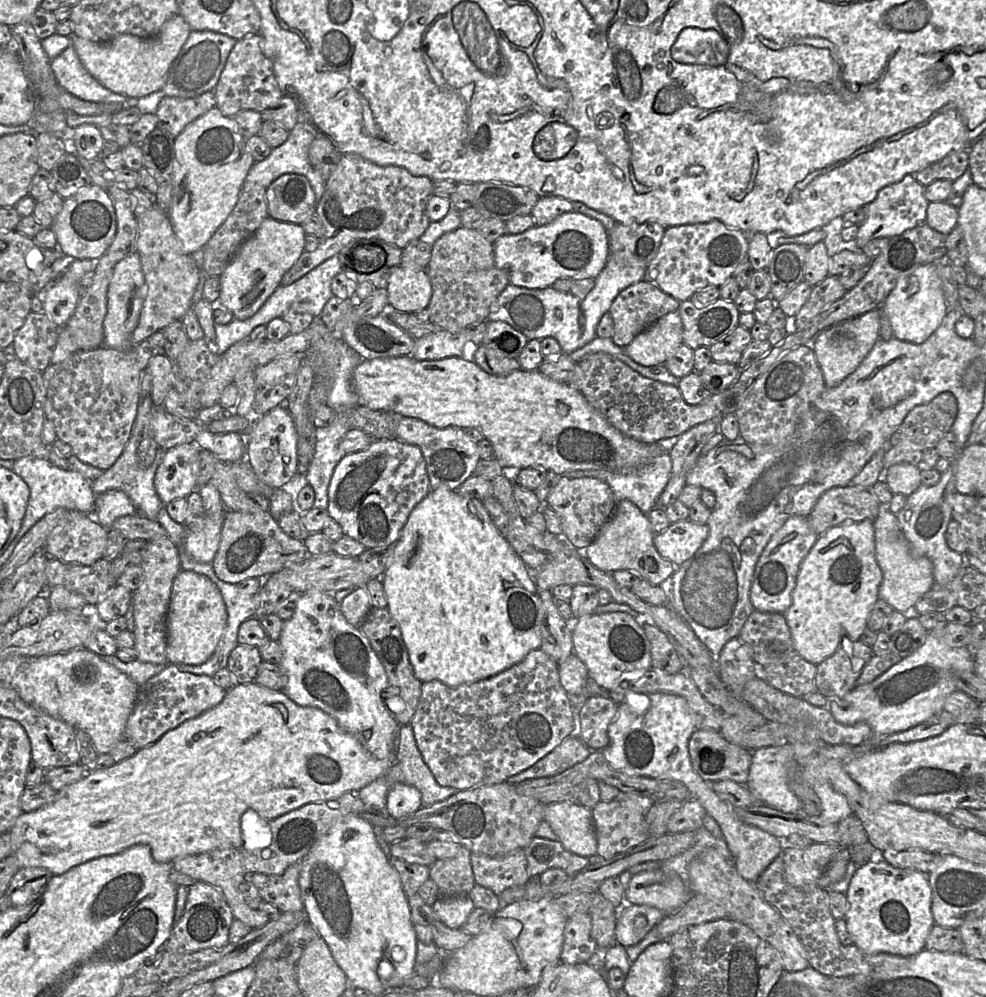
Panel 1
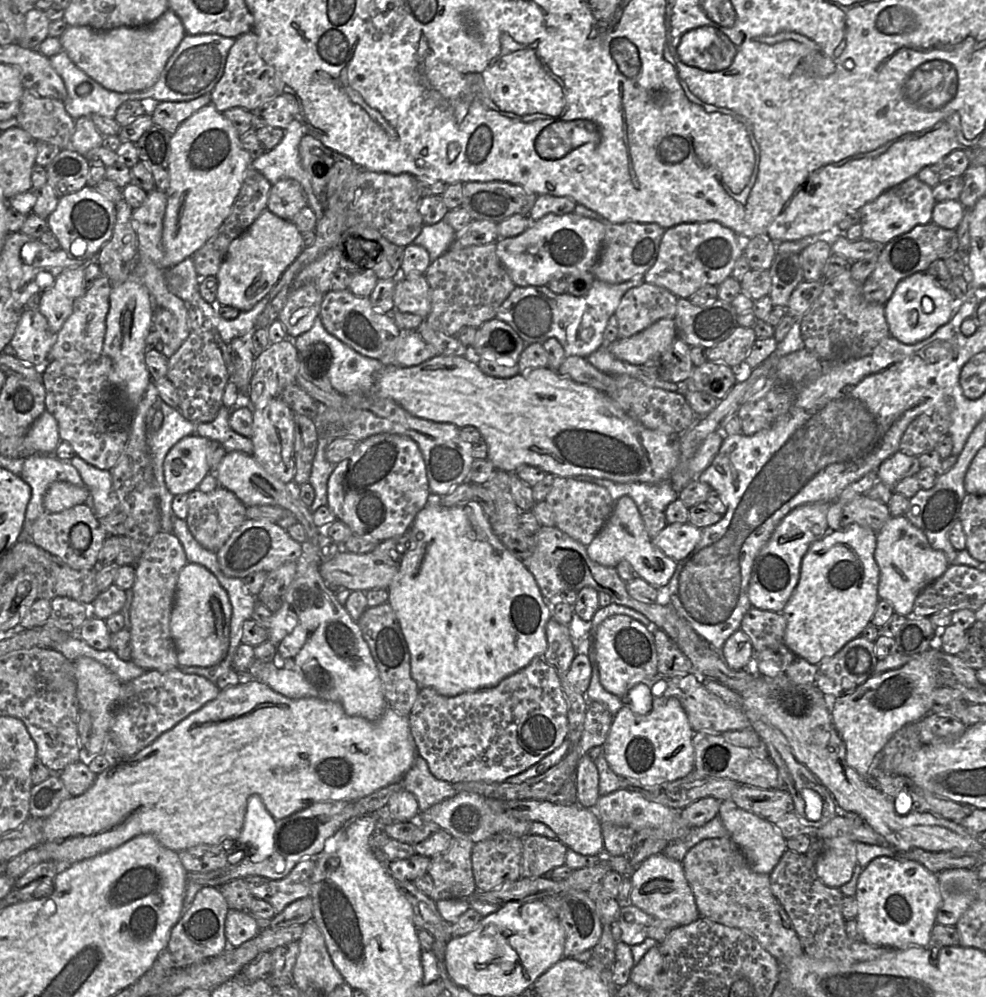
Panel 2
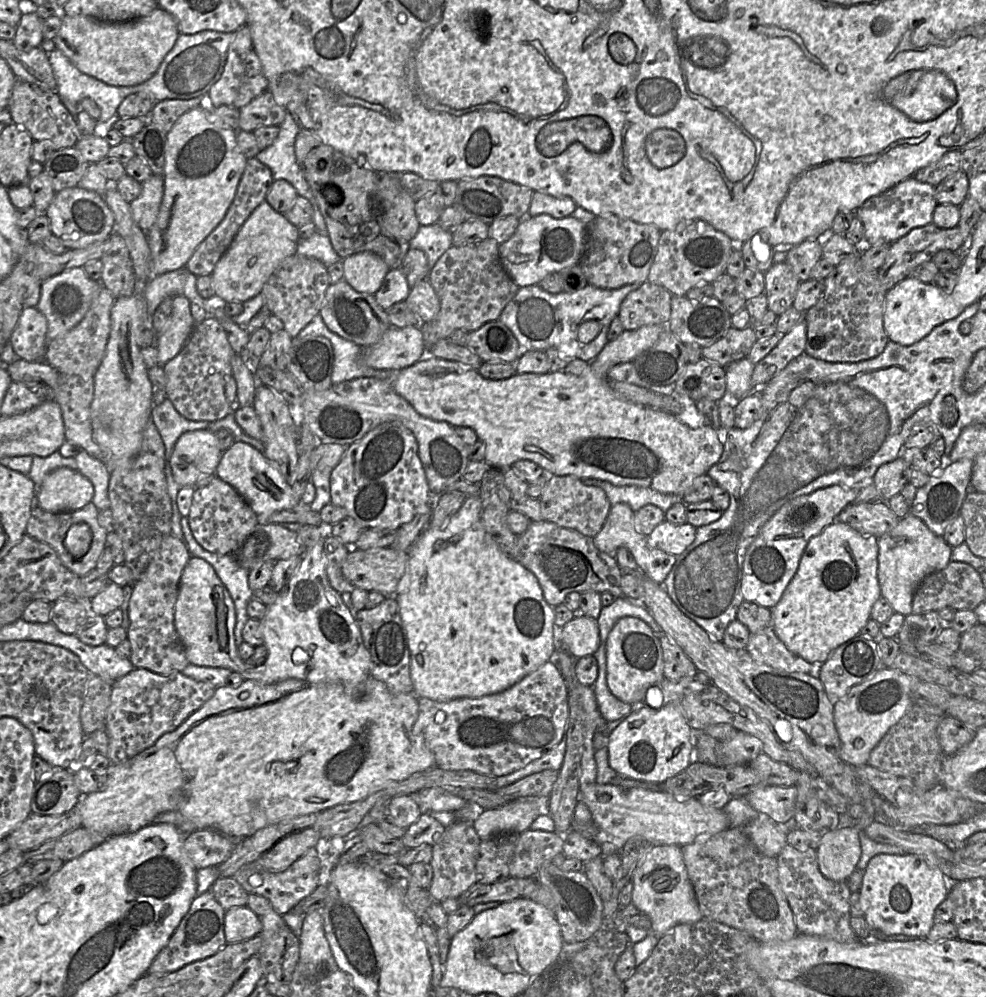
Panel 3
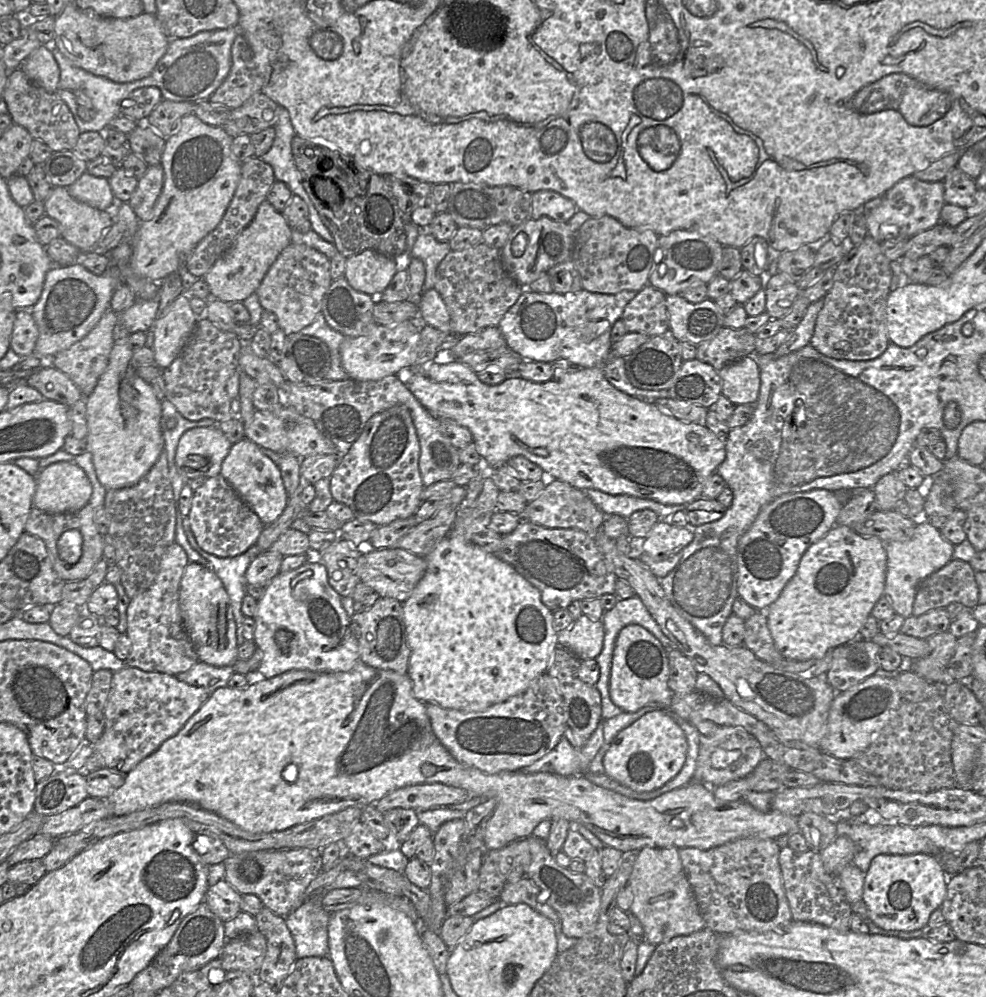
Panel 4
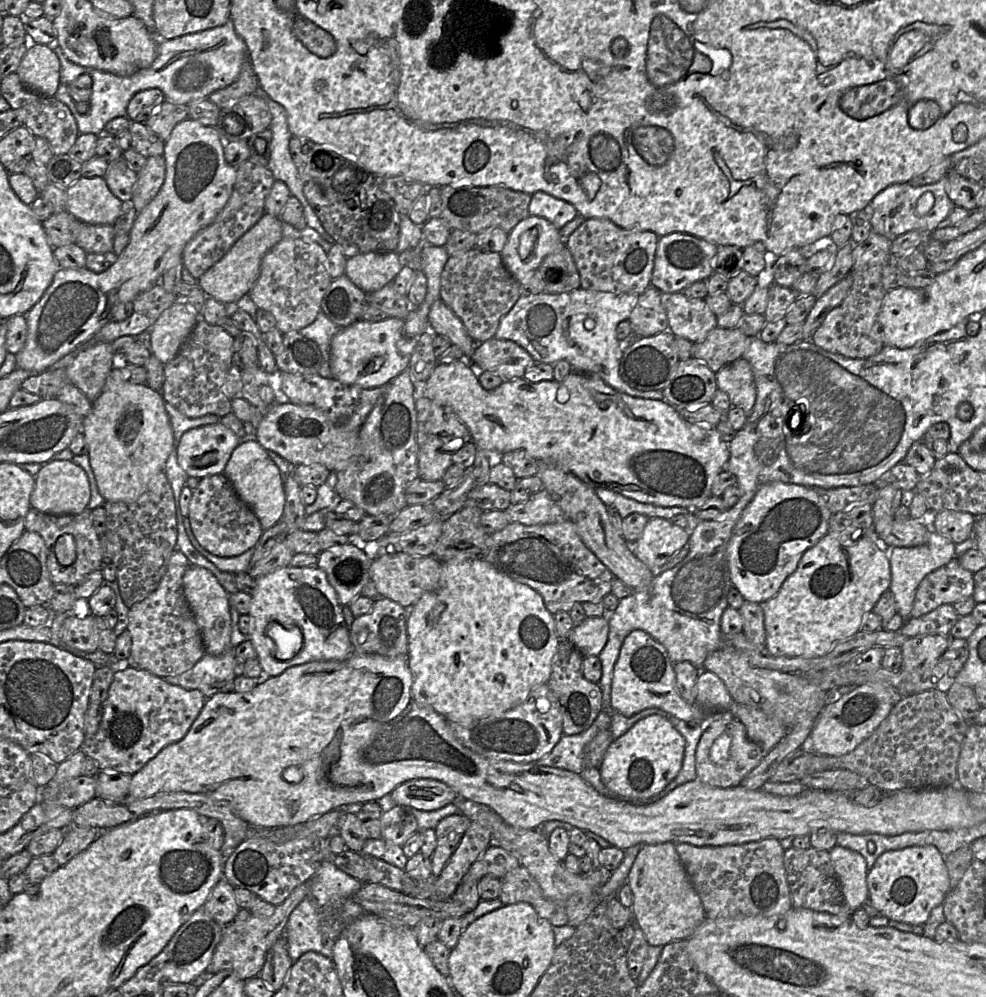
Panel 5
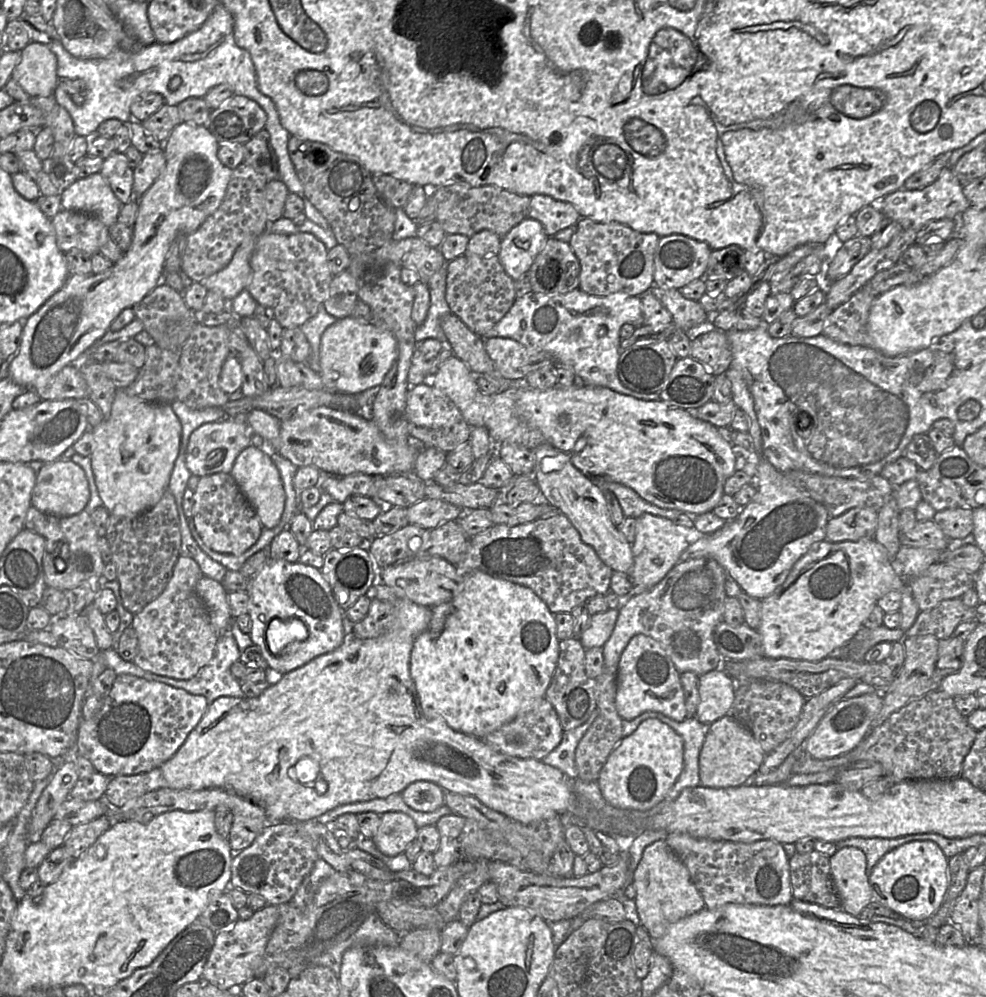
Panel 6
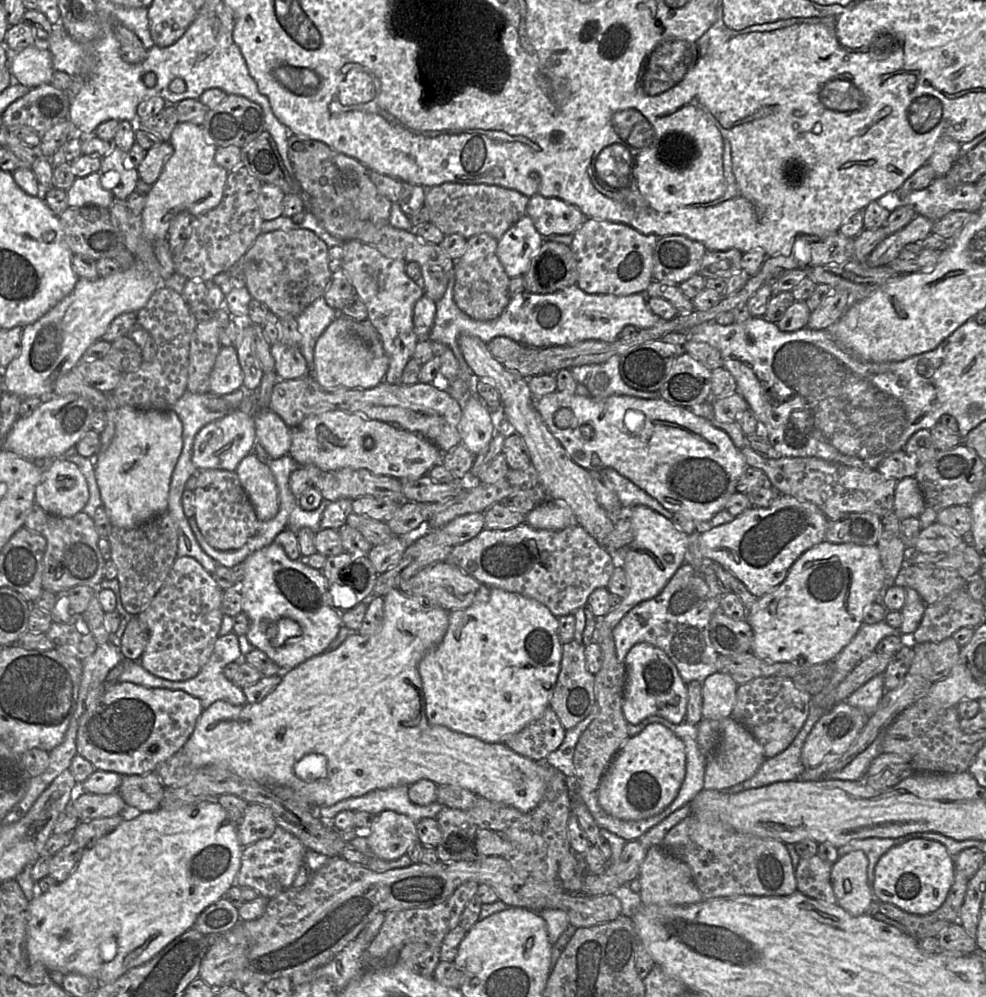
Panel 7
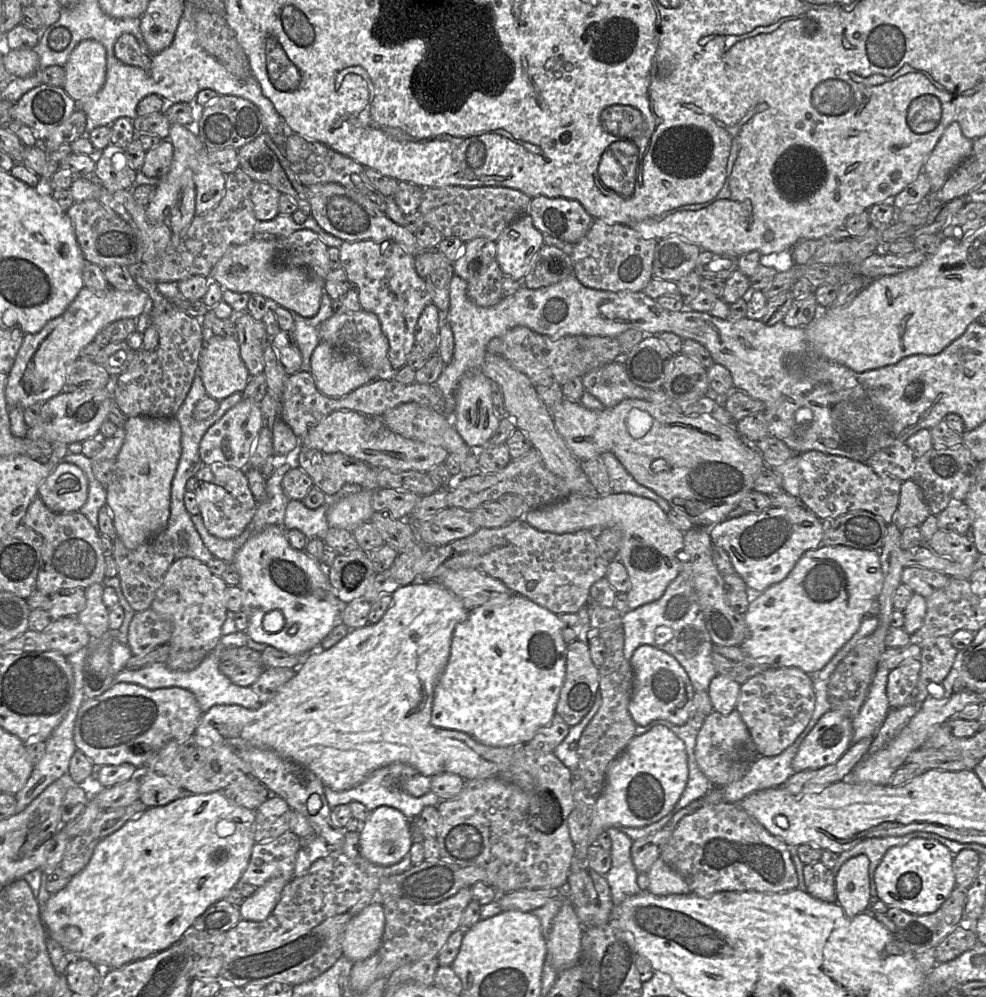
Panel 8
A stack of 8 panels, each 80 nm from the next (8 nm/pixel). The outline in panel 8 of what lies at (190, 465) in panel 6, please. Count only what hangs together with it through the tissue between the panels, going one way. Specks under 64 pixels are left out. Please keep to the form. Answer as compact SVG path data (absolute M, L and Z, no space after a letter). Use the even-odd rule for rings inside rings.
M243 398L215 422L201 439L199 454L203 464L223 464L236 469L246 469L261 425L261 402Z

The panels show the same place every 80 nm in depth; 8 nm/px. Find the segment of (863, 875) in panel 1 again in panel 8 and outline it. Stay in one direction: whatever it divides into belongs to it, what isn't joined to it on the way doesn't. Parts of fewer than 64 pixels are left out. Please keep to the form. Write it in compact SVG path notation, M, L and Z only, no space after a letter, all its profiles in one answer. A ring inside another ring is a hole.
M914 838L908 843L887 850L875 871L879 899L889 908L898 908L915 915L936 912L956 886L954 854L931 838Z

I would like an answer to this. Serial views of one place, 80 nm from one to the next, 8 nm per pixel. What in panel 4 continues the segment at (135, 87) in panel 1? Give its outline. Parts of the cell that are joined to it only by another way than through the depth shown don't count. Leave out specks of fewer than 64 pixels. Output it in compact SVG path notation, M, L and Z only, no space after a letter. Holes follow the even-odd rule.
M74 1L68 3L55 17L55 38L53 45L74 66L91 74L116 83L129 83L149 76L157 62L166 53L169 40L164 33L156 14L142 14L125 19L102 17L91 9L81 9Z

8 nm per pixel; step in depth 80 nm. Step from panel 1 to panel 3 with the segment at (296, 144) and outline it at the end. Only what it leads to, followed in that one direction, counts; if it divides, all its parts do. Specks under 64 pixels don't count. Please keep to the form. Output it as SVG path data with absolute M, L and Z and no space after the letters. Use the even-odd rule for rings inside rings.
M287 112L284 121L279 125L279 133L272 145L261 150L256 158L269 167L273 180L286 180L307 199L315 211L320 211L311 189L297 164L295 140L300 129L291 114Z

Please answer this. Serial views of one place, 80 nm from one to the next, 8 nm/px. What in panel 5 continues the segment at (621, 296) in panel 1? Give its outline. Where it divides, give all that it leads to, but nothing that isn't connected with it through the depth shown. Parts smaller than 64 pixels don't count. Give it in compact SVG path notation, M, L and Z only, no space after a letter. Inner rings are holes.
M651 285L640 294L628 321L632 332L641 337L653 336L668 330L668 317L661 302L661 291Z

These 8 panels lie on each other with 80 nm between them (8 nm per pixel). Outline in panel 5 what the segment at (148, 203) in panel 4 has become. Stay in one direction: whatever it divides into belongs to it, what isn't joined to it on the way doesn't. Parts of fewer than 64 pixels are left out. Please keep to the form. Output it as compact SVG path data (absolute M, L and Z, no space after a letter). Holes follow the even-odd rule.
M163 155L146 158L146 163L137 173L131 205L139 213L157 195L165 180L165 159Z

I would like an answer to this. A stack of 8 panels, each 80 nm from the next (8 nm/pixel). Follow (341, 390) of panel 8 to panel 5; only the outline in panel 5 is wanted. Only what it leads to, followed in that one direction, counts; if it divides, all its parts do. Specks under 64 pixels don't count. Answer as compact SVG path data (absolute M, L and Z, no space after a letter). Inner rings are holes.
M387 318L380 322L357 320L348 327L341 328L333 336L330 348L330 369L332 378L346 385L357 385L362 388L381 387L408 368L411 355L418 337L408 337L403 332L404 320Z

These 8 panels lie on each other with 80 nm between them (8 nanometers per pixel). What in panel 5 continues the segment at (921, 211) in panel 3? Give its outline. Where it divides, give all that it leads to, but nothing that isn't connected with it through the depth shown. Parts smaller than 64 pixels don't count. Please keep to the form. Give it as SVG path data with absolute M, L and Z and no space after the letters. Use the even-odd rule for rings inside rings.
M945 176L933 184L914 186L909 182L897 183L881 190L870 202L872 230L890 240L913 230L931 233L947 223L955 207L947 194L947 184L948 178Z

